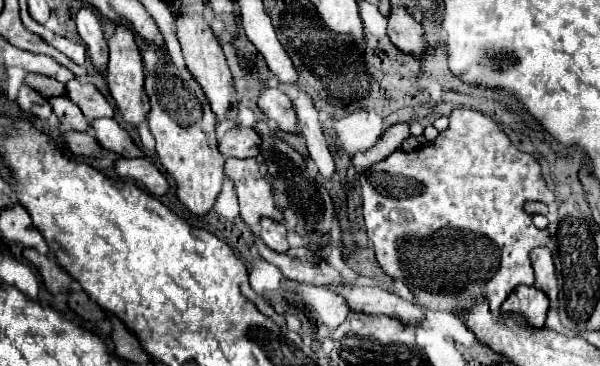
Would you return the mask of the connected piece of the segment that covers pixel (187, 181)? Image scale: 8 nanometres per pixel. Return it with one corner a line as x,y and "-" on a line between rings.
172,62
156,68
156,72
146,72
146,94
150,96
150,112
148,112
148,126
156,140
156,154
164,166
164,170
176,180
176,196
178,200
192,212
192,214
206,214
222,188
224,178
224,158
218,150
216,138
216,114
208,106
208,98
204,90
200,90
196,78
192,78
188,68
178,68

